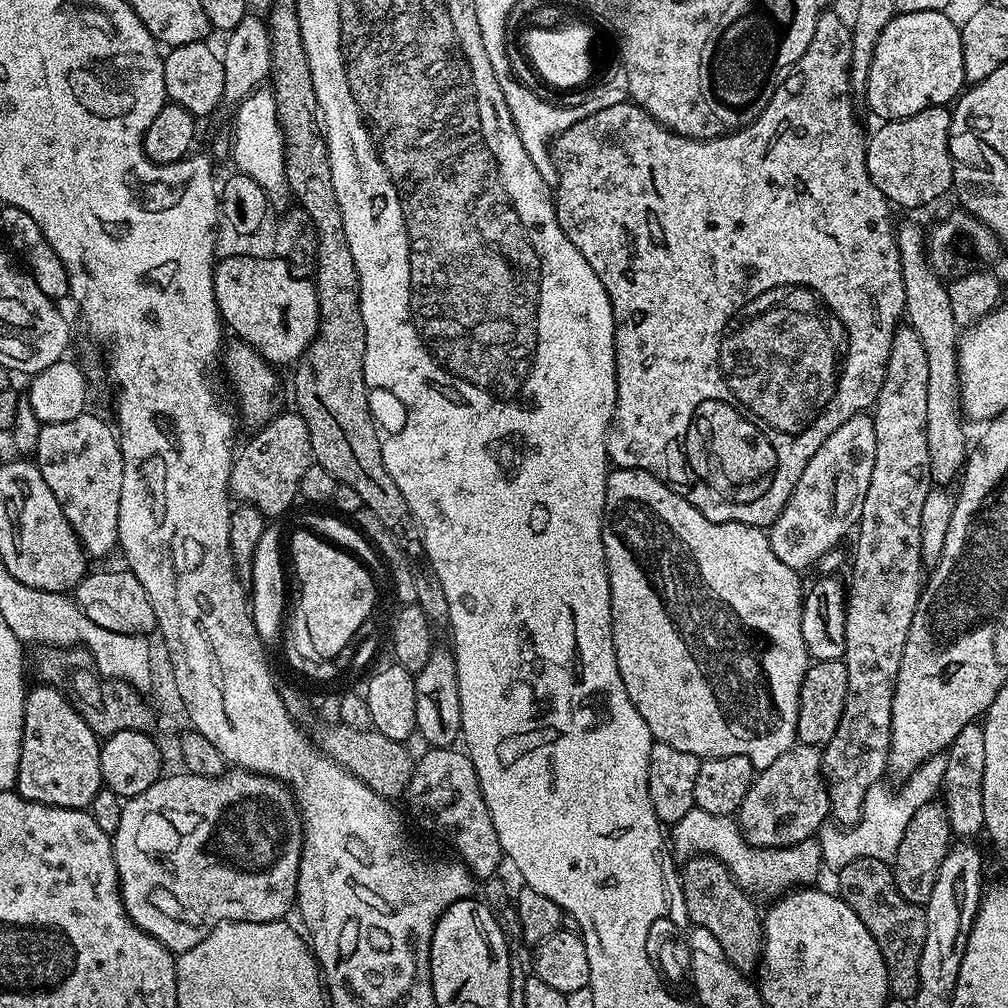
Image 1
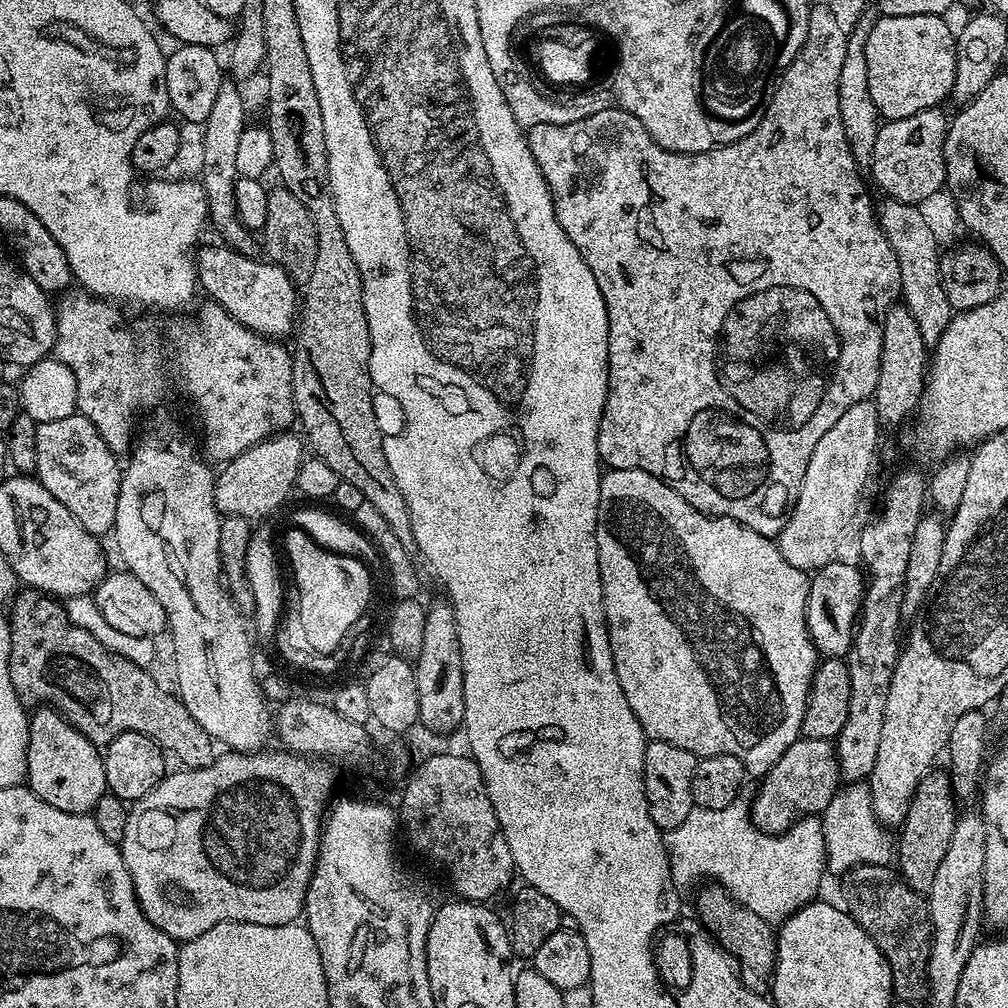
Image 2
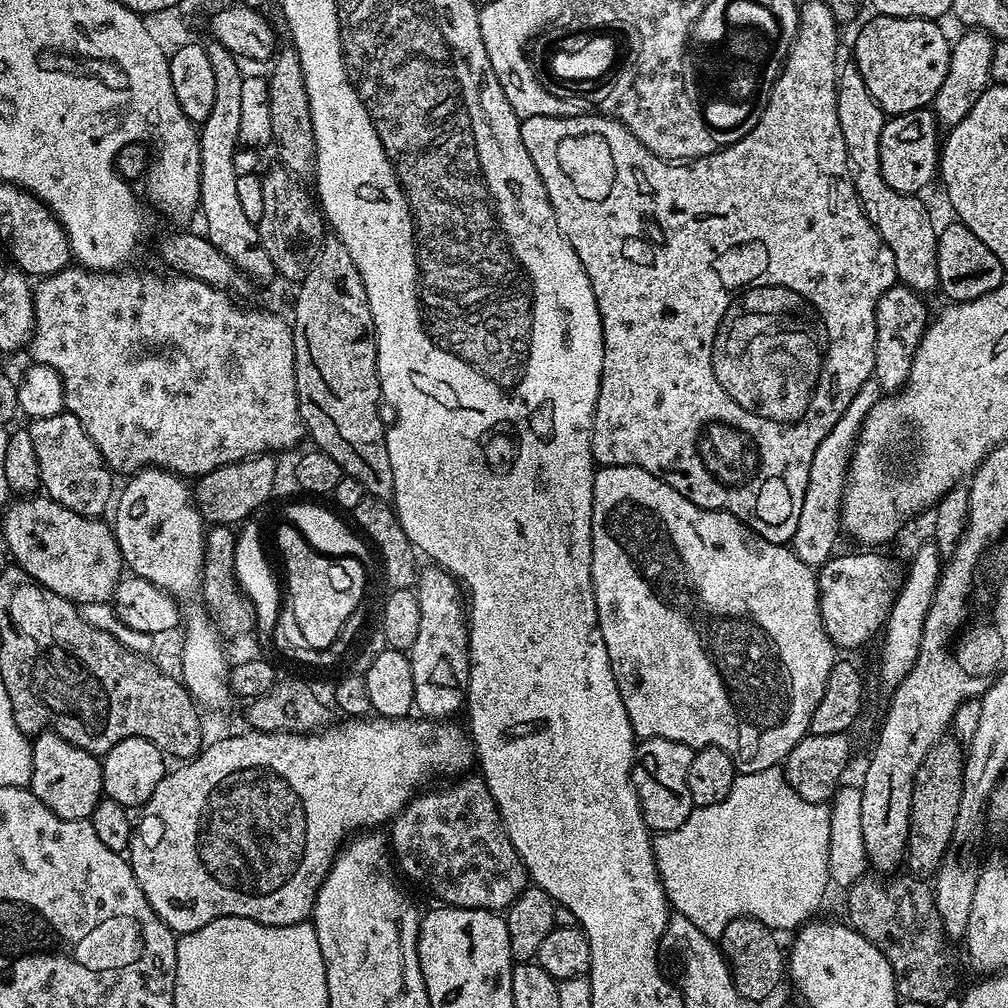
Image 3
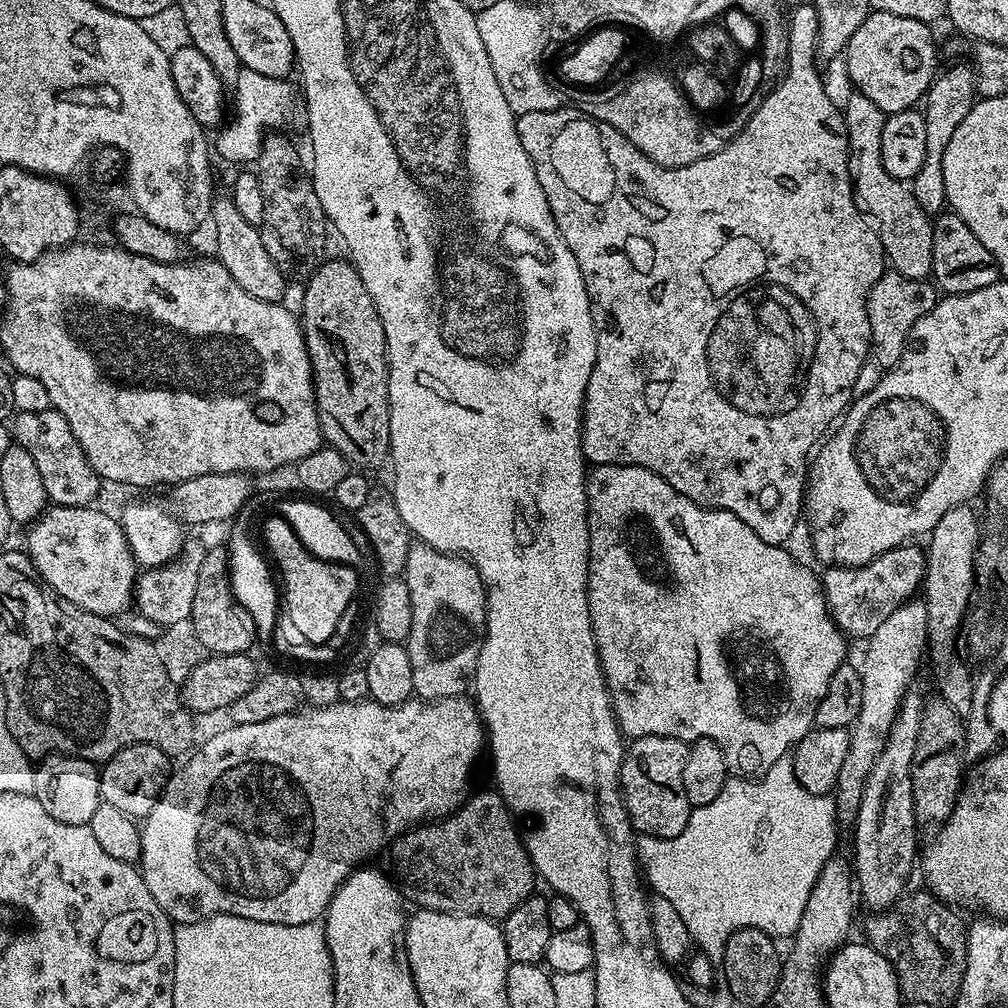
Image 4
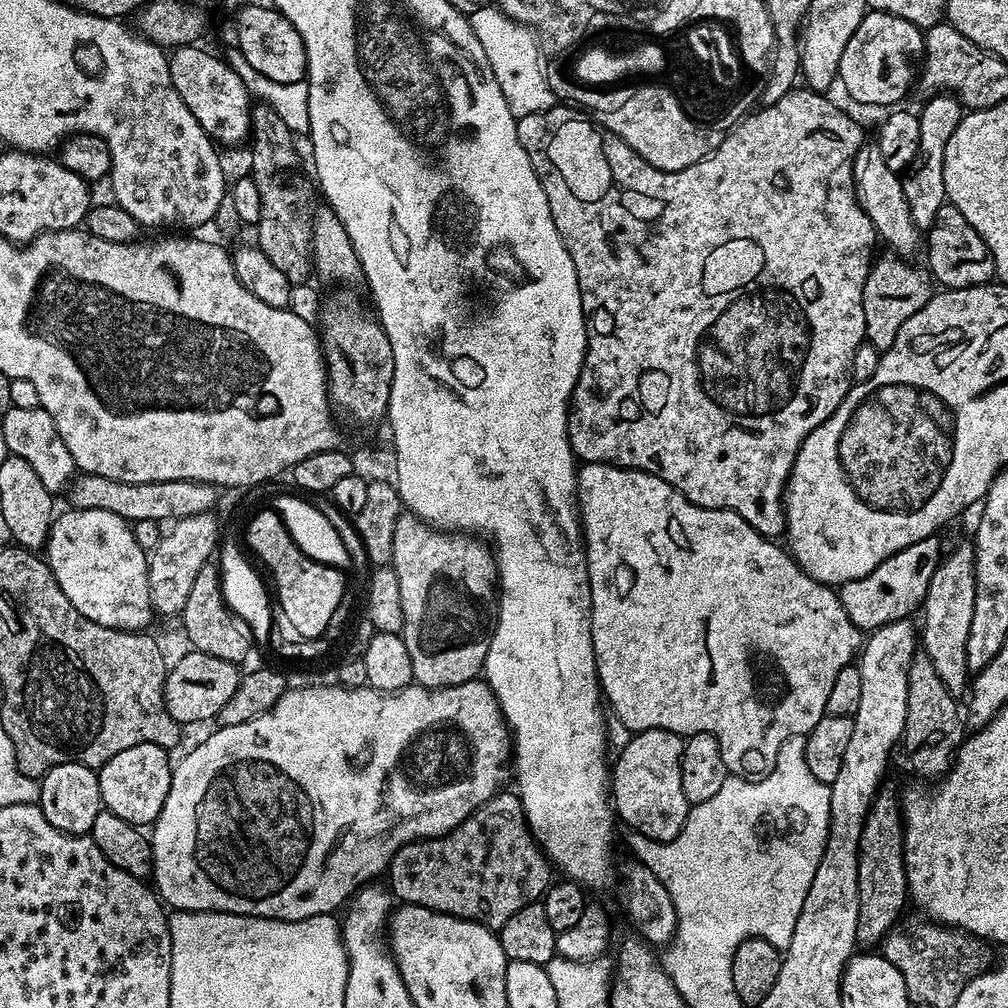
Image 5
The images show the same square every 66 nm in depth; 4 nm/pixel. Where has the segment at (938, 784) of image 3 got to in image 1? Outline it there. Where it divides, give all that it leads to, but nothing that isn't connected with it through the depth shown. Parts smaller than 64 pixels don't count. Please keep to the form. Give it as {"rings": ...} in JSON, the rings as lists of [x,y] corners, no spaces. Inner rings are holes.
{"rings":[[[933,802],[922,806],[910,818],[910,826],[906,826],[906,834],[902,834],[902,843],[898,845],[898,854],[891,861],[892,873],[898,894],[911,904],[925,905],[934,891],[934,878],[938,878],[938,866],[942,866],[942,858],[946,858],[954,837],[943,803]]]}

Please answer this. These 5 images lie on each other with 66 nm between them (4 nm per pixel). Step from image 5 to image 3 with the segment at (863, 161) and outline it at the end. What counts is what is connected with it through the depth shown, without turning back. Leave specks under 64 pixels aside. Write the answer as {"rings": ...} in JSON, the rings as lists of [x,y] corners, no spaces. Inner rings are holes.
{"rings":[[[848,62],[845,68],[843,65],[839,69],[836,77],[836,105],[838,106],[838,126],[842,126],[842,142],[846,142],[848,166],[852,169],[852,181],[856,187],[860,205],[866,218],[870,218],[874,230],[878,230],[882,242],[886,242],[886,246],[890,246],[890,254],[894,254],[897,281],[921,294],[929,294],[928,292],[932,291],[935,293],[940,287],[938,250],[936,249],[938,224],[932,221],[932,216],[928,213],[927,206],[920,201],[919,195],[894,190],[894,186],[889,186],[886,178],[882,178],[882,162],[878,158],[878,146],[882,138],[882,126],[886,114],[878,106],[878,102],[874,102],[874,94],[870,94],[866,82],[862,82],[862,74],[856,69],[855,63]]]}

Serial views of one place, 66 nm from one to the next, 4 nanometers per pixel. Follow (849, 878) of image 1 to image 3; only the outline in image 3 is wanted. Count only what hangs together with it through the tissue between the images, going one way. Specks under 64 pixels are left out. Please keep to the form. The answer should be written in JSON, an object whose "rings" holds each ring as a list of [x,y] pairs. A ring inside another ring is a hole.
{"rings":[[[876,874],[858,878],[858,882],[846,890],[846,920],[855,932],[862,934],[862,938],[869,940],[888,959],[900,1000],[936,1006],[952,992],[950,941],[944,934],[933,885],[911,874],[900,875],[893,875],[889,884],[880,884],[881,877]]]}

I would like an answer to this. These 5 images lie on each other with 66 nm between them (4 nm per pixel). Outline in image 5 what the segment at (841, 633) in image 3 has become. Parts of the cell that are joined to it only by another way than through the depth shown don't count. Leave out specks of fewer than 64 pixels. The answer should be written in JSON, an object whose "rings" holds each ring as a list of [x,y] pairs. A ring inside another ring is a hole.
{"rings":[[[939,535],[927,536],[922,538],[922,542],[914,542],[910,546],[906,546],[902,550],[898,550],[898,554],[894,554],[890,558],[882,561],[874,570],[870,570],[870,574],[866,574],[866,578],[858,578],[851,580],[845,584],[839,585],[838,595],[840,605],[844,608],[844,613],[848,616],[848,621],[857,628],[857,630],[875,630],[886,626],[895,620],[907,620],[913,614],[912,611],[919,609],[926,598],[926,590],[930,590],[930,578],[934,578],[934,570],[938,570],[942,559],[942,551],[940,552]]]}

